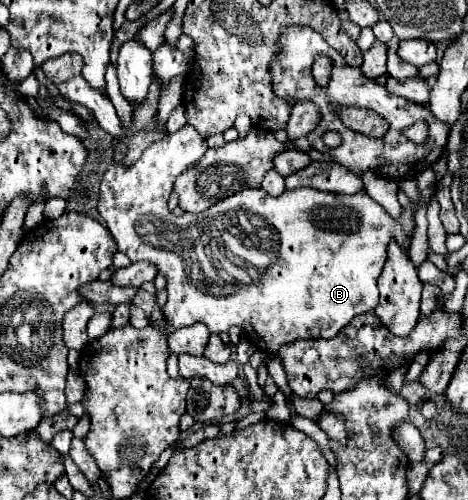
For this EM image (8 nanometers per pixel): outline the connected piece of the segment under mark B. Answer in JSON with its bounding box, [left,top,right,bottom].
[58,76,436,352]

